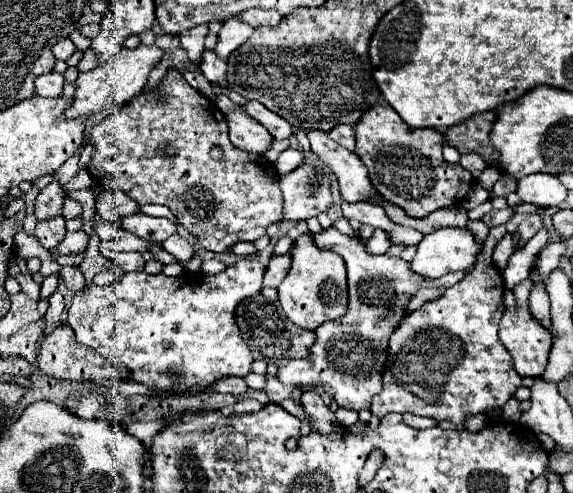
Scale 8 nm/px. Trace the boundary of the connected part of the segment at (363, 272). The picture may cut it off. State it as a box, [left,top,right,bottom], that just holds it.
[277,227,425,411]

